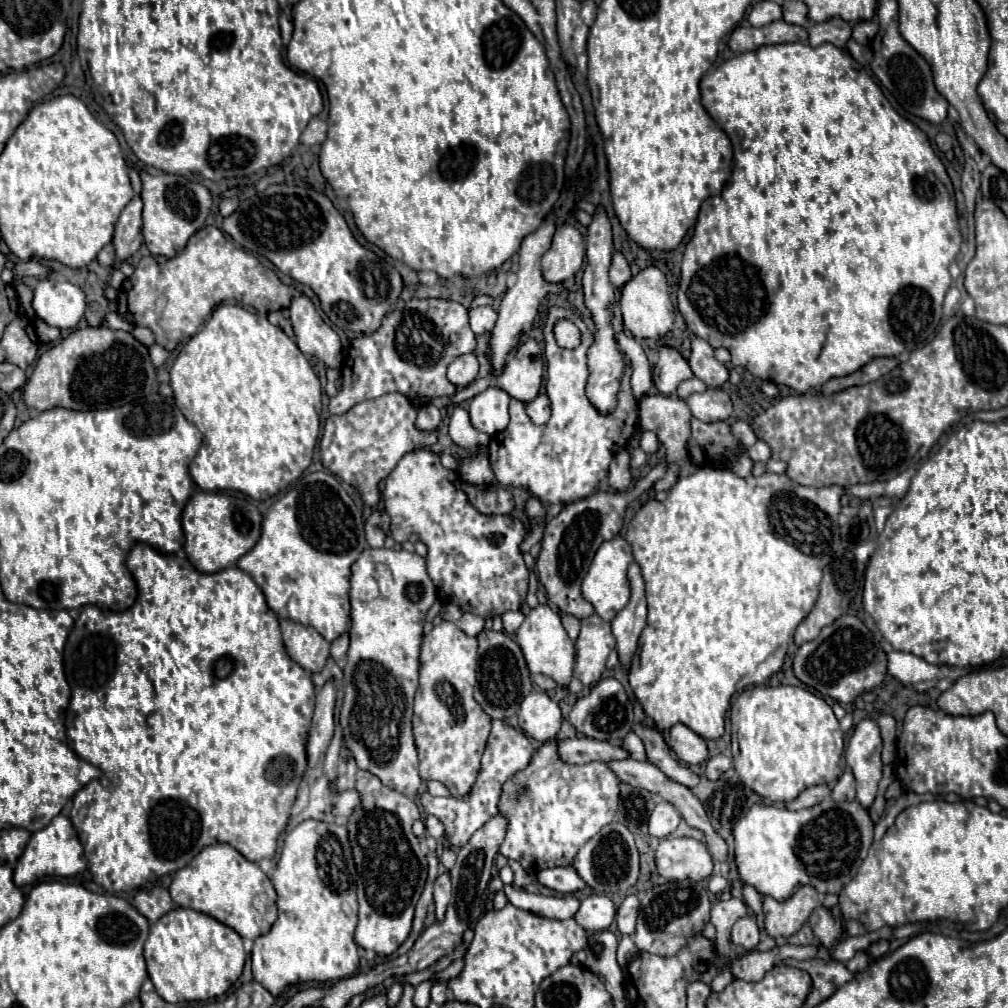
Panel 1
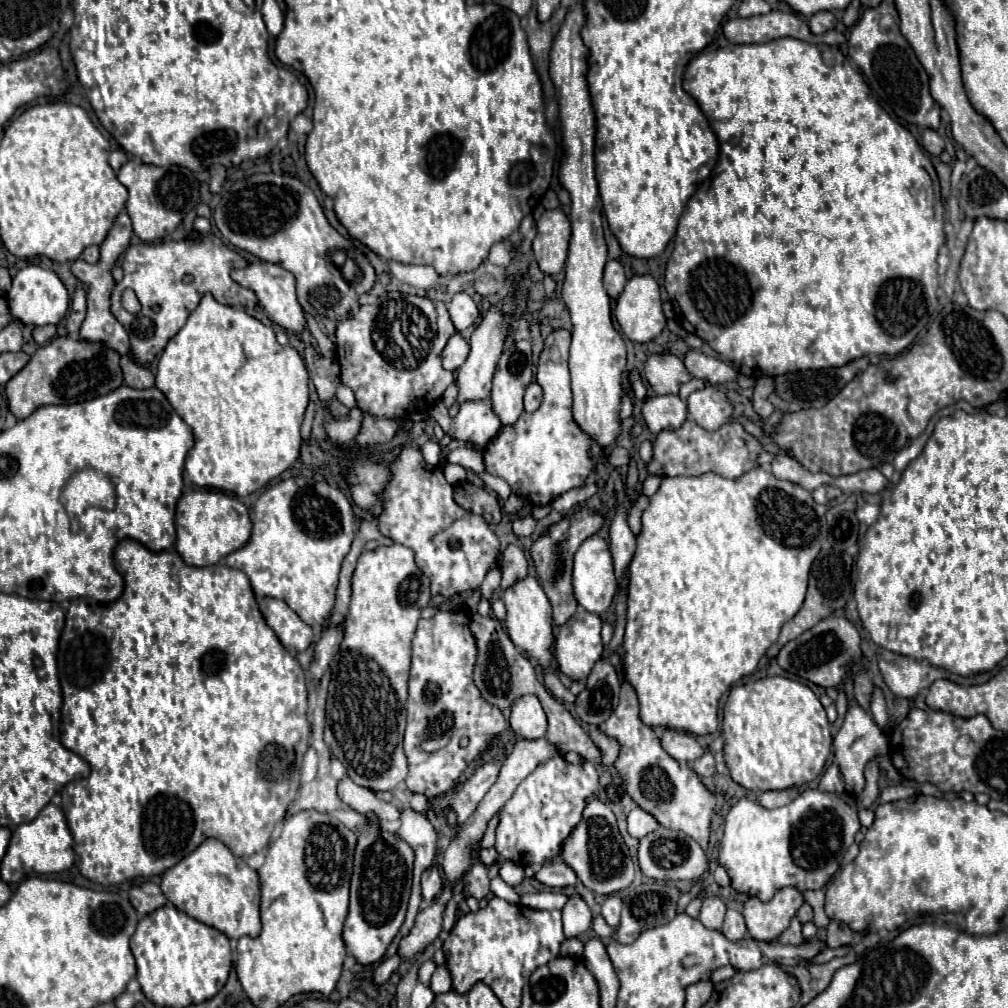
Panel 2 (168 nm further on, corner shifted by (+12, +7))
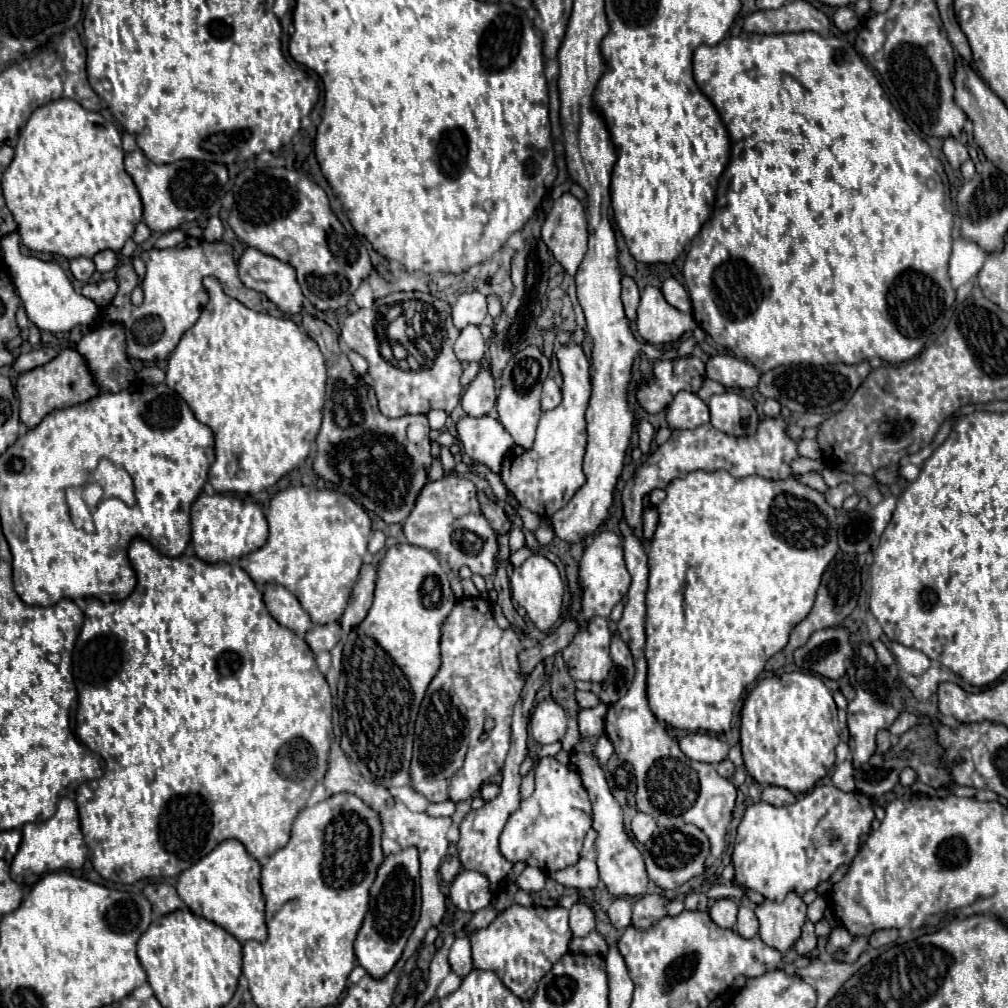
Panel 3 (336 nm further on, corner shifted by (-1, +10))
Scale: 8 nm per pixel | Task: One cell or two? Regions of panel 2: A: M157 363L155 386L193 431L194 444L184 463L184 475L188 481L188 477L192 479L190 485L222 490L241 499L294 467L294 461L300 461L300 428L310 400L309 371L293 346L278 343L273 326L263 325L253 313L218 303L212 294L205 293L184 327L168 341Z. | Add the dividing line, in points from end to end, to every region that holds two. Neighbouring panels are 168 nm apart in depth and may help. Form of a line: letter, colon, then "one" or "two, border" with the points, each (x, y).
A: one

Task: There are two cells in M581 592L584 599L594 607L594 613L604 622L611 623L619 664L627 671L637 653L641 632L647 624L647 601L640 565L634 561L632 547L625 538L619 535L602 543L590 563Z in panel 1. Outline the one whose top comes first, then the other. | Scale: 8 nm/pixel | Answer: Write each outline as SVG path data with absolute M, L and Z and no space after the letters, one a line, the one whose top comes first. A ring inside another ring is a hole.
M621 535L602 543L590 563L590 567L581 585L581 592L592 606L594 613L600 616L604 622L611 623L611 620L621 612L630 598L630 584L628 581L628 566L634 561L632 547Z
M632 561L627 573L631 591L628 604L611 620L611 630L616 639L619 664L625 671L629 669L630 661L637 653L638 640L647 624L645 582L640 565Z

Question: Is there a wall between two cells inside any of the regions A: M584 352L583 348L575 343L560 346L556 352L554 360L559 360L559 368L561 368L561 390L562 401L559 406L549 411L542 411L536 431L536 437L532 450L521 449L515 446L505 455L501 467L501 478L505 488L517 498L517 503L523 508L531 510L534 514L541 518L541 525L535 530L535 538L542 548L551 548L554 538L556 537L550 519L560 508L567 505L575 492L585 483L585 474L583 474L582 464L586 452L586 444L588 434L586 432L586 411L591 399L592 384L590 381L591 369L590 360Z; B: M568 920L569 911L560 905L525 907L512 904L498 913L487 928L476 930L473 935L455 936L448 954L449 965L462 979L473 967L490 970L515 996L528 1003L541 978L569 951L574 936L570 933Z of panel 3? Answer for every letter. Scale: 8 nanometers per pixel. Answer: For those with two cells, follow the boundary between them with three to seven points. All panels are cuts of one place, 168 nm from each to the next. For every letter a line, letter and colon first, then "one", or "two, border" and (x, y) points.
A: one
B: two, border (470, 935), (469, 941), (474, 966)

